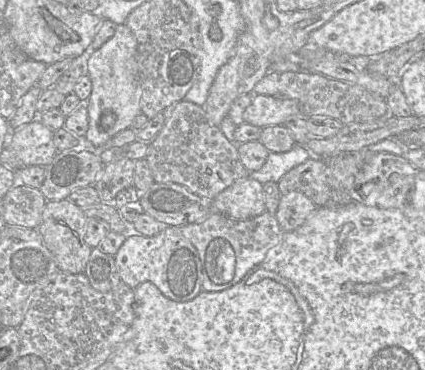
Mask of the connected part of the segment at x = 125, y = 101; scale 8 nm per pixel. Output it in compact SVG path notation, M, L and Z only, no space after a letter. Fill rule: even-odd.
M126 24L117 26L115 34L99 49L90 50L85 57L85 71L92 82L92 92L85 102L88 110L89 127L84 145L101 150L117 133L131 127L134 118L141 112L141 85L137 70L137 40ZM104 111L112 111L117 121L109 130L100 126Z

